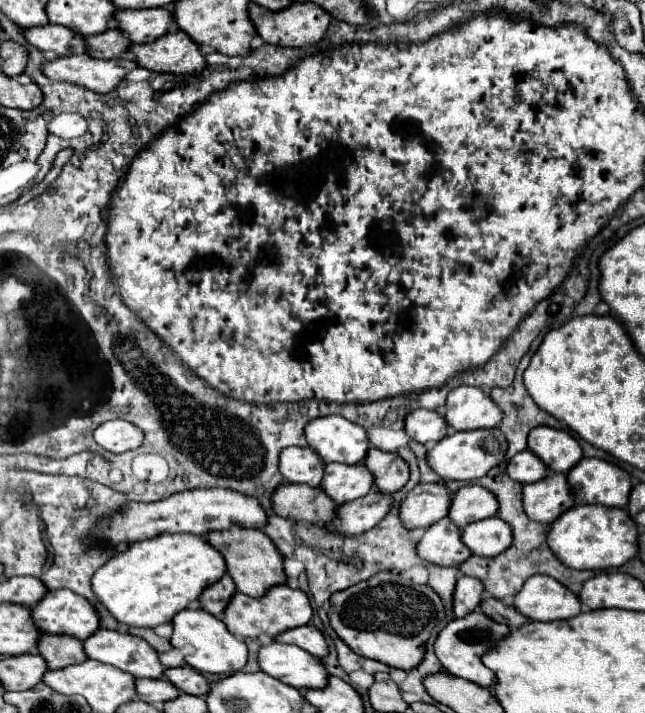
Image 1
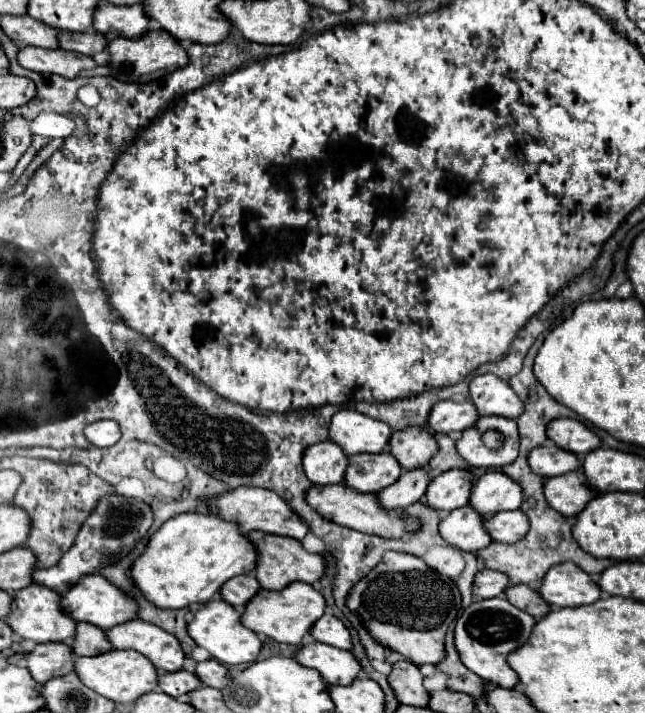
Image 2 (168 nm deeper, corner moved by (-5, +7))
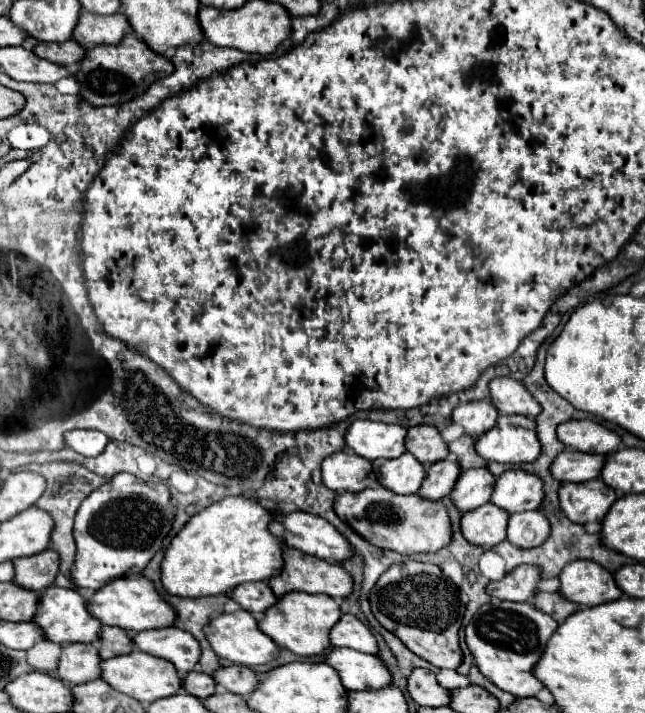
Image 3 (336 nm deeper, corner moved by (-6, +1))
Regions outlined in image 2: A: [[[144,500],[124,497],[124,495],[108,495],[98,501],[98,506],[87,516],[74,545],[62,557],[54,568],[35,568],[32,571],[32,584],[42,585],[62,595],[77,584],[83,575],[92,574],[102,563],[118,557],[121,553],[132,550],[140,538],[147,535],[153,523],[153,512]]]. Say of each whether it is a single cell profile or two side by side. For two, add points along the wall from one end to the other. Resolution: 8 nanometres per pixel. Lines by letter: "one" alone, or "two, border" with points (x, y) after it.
A: one

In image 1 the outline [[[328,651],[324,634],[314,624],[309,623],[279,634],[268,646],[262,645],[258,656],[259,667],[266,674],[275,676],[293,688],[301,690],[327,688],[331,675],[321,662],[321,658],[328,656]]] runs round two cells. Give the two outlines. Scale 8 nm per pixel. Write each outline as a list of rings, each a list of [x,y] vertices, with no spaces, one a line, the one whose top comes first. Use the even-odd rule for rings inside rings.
[[[312,623],[287,630],[276,636],[275,641],[294,644],[306,652],[310,652],[318,659],[328,656],[329,647],[326,638],[321,630],[318,630]]]
[[[273,641],[259,650],[259,667],[293,688],[327,688],[331,675],[321,659],[294,644]]]

